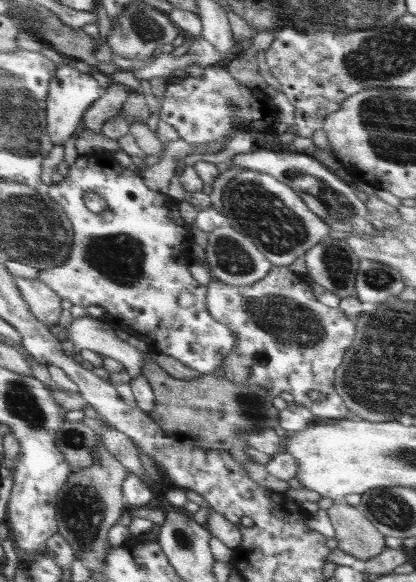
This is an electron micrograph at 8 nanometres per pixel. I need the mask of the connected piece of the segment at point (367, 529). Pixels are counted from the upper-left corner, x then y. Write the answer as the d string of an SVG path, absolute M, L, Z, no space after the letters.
M338 500L327 511L341 551L367 561L386 548L385 536L357 507Z

